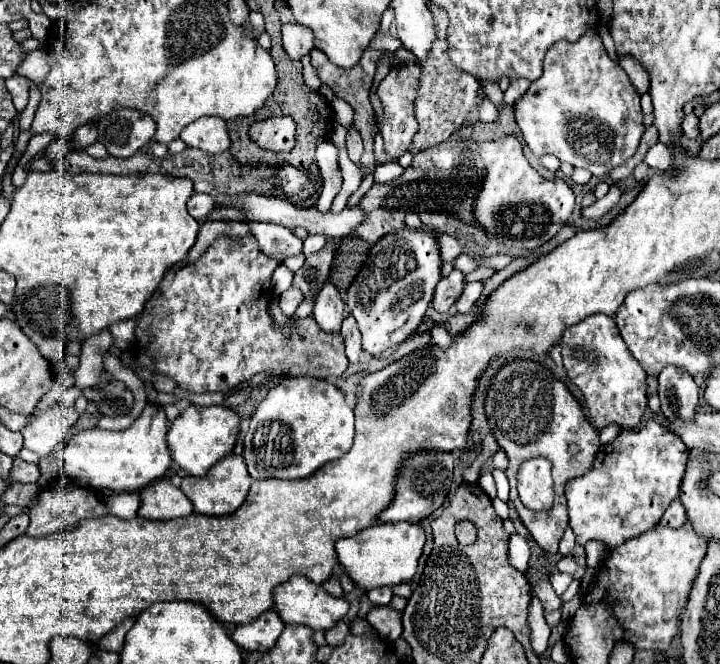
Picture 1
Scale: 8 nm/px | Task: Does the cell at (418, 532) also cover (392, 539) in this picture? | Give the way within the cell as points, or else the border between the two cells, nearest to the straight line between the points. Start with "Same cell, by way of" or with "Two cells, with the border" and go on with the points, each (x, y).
Same cell, by way of (412, 540)

